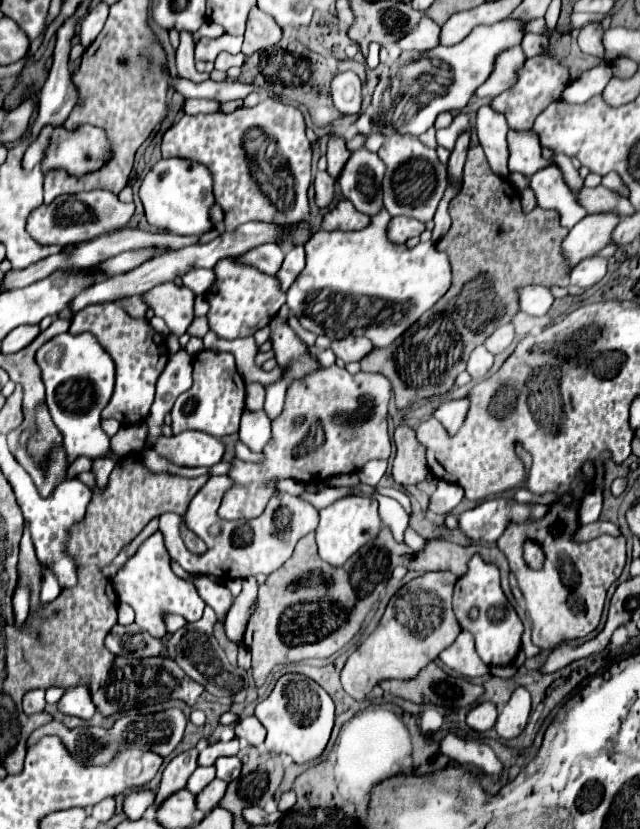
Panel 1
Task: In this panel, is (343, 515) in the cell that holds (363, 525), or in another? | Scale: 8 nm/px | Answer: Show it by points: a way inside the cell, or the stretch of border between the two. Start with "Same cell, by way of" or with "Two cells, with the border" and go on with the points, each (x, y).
Same cell, by way of (356, 517)

